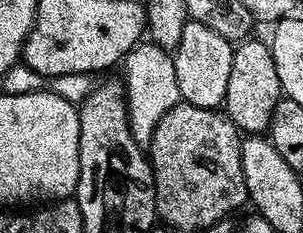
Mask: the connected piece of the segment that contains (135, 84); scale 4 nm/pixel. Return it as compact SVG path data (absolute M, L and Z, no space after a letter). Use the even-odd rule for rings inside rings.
M144 40L125 56L122 69L124 93L128 100L128 127L140 147L151 147L158 120L162 120L162 116L166 116L170 108L182 101L178 92L178 75L174 73L172 54L157 46L155 42Z

